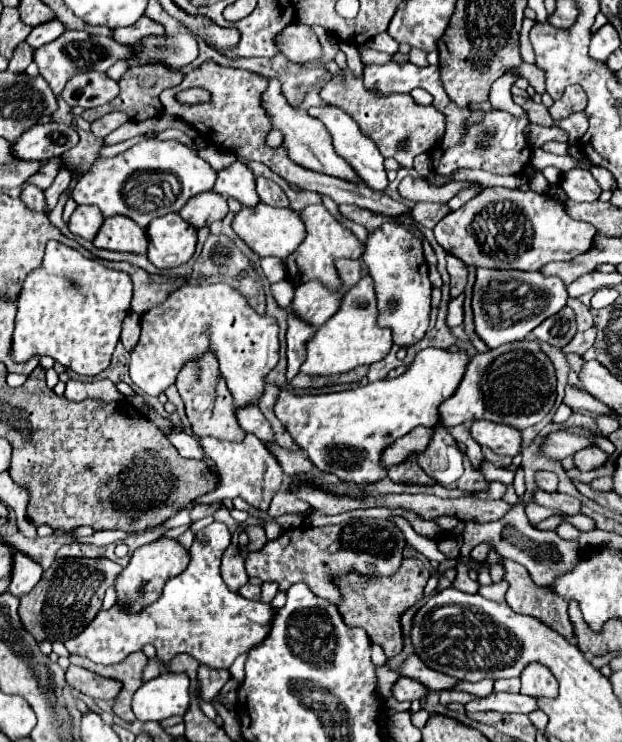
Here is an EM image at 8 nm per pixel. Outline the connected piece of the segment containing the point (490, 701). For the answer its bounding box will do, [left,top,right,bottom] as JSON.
[466,693,540,713]

